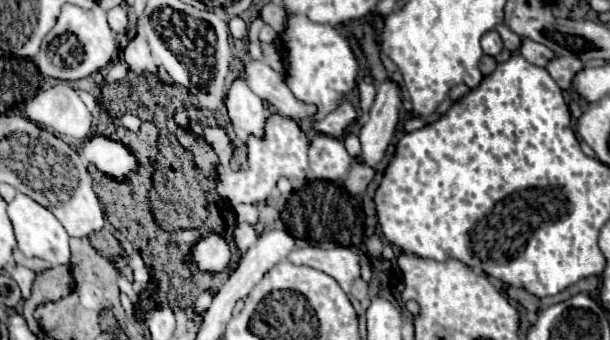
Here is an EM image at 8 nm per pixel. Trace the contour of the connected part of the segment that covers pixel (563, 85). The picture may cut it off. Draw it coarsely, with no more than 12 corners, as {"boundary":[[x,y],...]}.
{"boundary":[[555,58],[547,66],[563,92],[573,90],[571,80],[583,64],[573,58]]}

